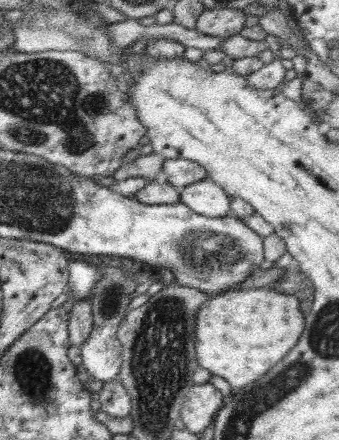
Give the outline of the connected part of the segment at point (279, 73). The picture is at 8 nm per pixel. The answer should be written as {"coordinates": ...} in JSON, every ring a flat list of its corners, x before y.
{"coordinates":[[268,34,264,42,267,44,267,48,273,52,274,60,266,63,260,70,245,76,248,86,252,86,256,90,272,90,276,88,276,86,284,82,287,71,282,64,280,51,282,44,276,40,276,36]]}

